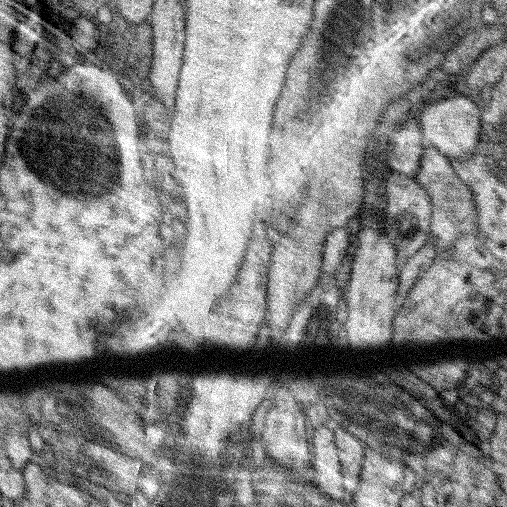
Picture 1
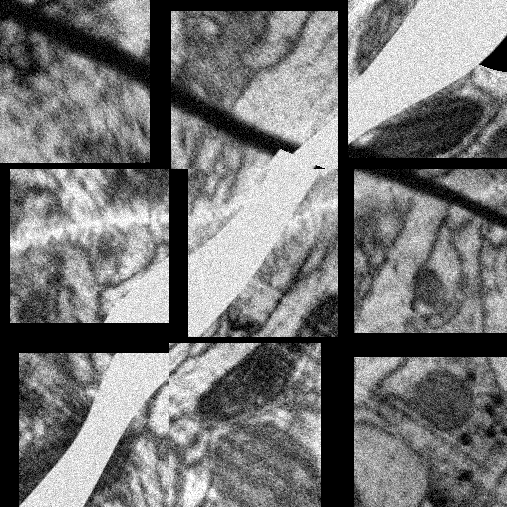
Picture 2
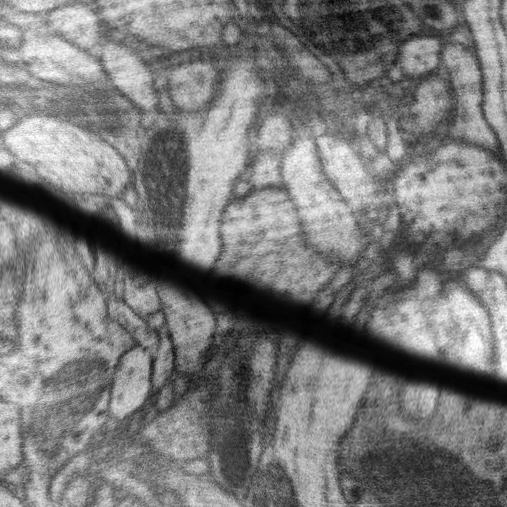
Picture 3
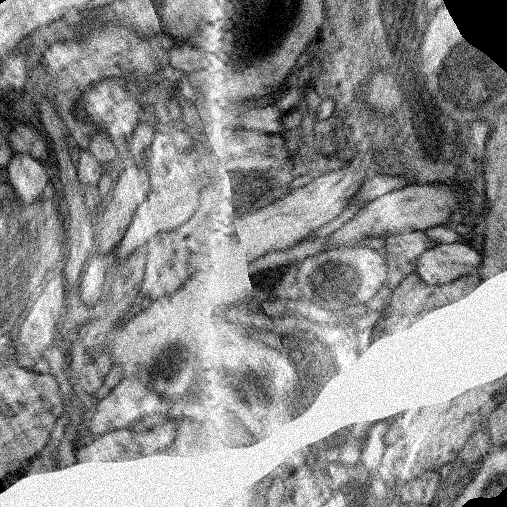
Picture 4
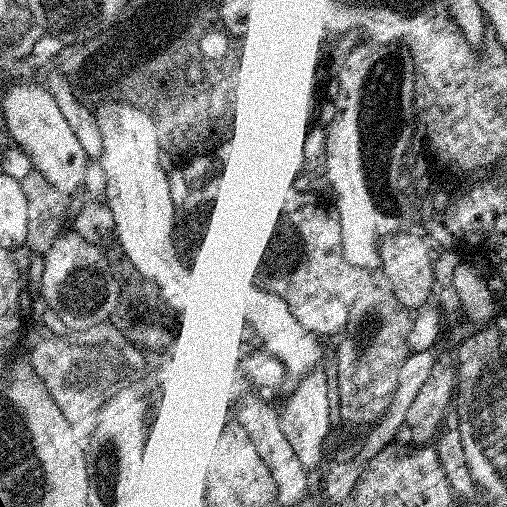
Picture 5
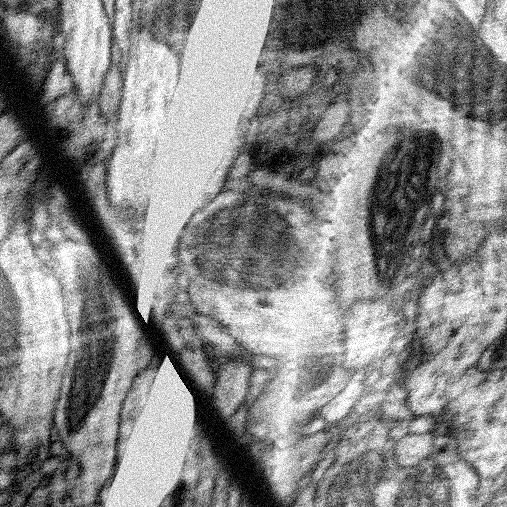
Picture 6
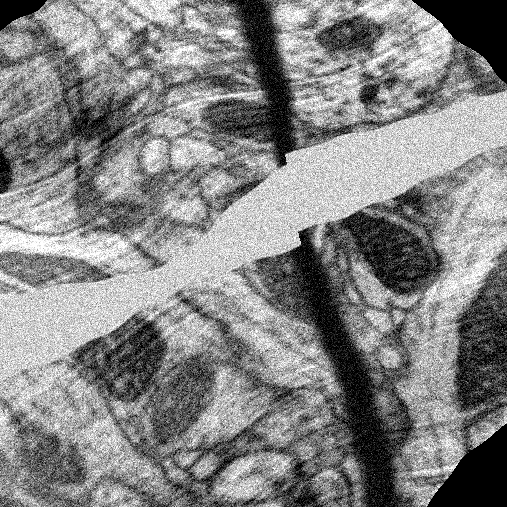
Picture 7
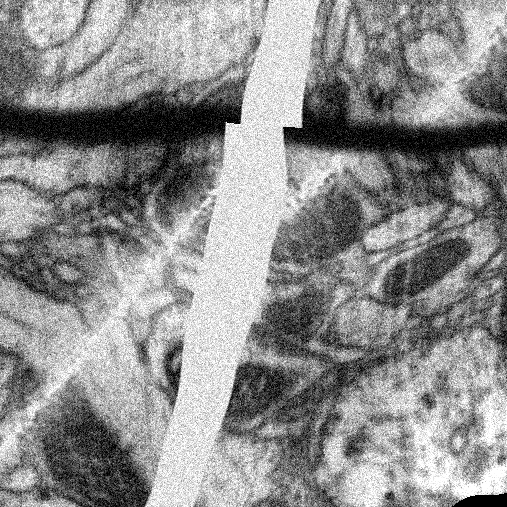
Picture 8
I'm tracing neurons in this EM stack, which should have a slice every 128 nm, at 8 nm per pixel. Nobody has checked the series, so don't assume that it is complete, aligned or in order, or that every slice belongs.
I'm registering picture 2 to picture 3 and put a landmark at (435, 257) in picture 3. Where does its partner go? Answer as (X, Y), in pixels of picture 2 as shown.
(61, 94)

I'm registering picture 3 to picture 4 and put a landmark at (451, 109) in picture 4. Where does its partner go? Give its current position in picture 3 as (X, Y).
(261, 473)

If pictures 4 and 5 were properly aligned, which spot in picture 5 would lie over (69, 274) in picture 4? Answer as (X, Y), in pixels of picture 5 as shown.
(442, 349)

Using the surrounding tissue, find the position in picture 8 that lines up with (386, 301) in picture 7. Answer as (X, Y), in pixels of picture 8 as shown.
(172, 335)

